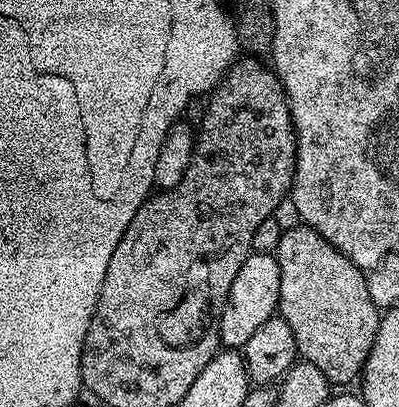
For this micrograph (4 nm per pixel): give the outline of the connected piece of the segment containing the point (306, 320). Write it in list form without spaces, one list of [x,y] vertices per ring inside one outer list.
[[[304,222],[282,231],[275,255],[279,262],[279,315],[295,334],[298,357],[320,370],[330,385],[356,381],[382,317],[367,294],[366,273]]]

